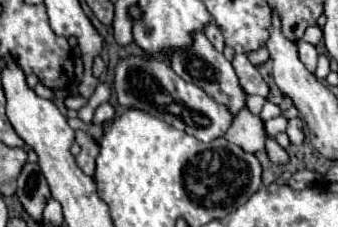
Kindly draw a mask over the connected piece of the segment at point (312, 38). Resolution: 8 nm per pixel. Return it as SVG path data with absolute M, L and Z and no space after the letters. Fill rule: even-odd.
M314 24L314 26L308 26L306 28L306 32L304 32L304 38L302 38L304 42L308 42L308 44L318 44L320 40L322 40L322 28L318 26L318 24Z

